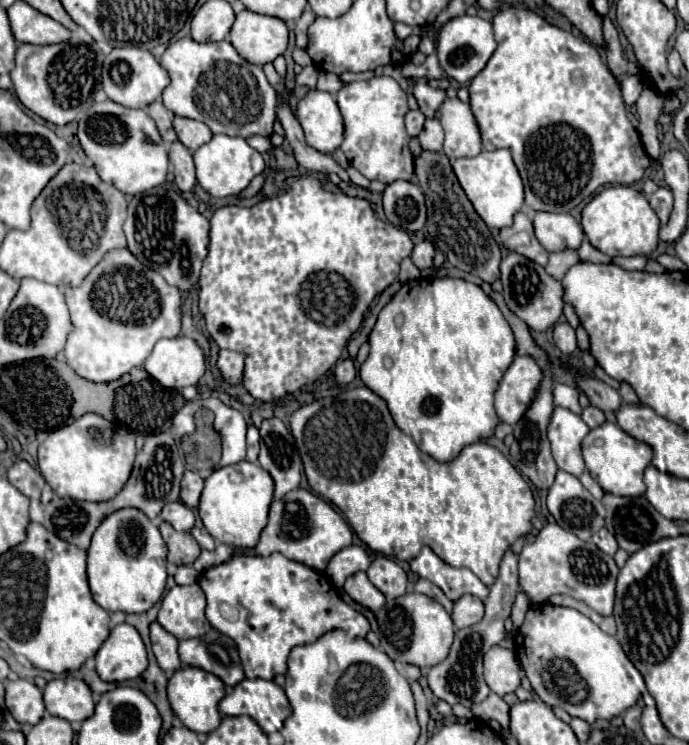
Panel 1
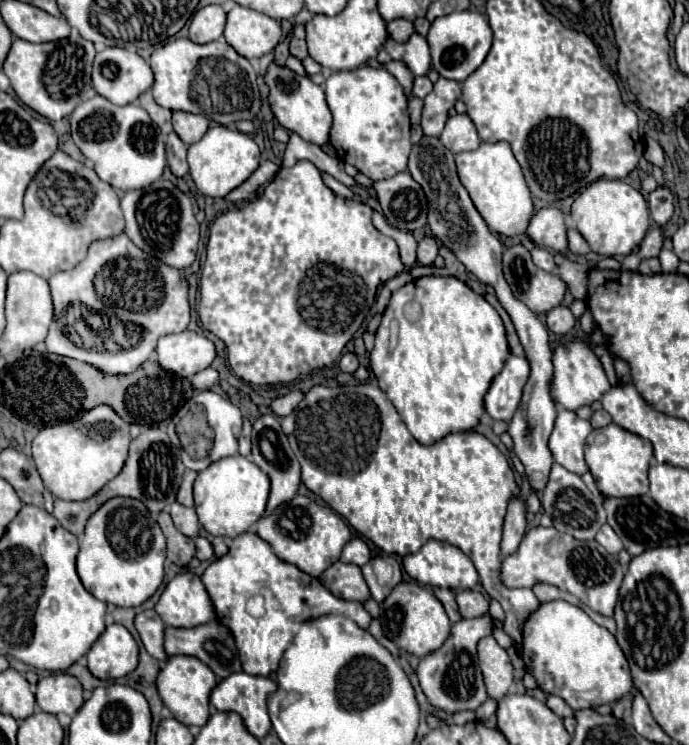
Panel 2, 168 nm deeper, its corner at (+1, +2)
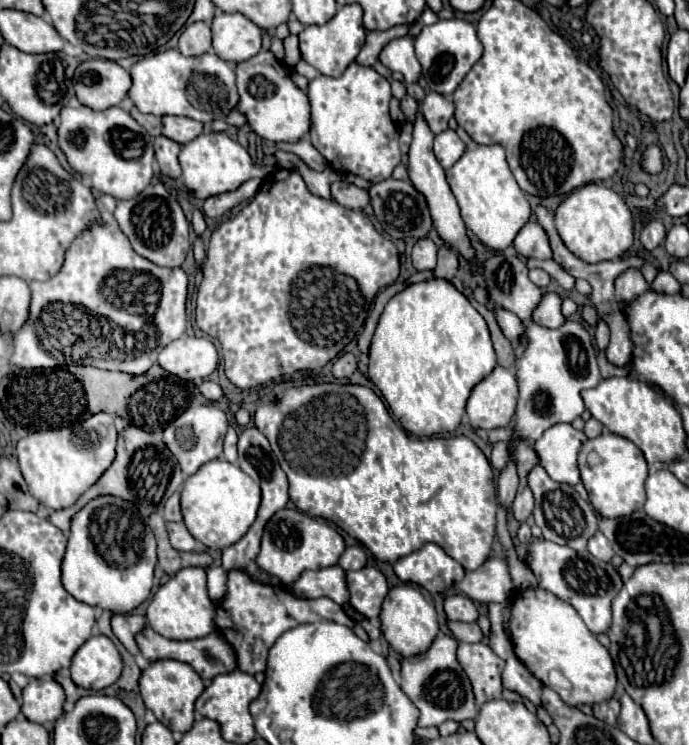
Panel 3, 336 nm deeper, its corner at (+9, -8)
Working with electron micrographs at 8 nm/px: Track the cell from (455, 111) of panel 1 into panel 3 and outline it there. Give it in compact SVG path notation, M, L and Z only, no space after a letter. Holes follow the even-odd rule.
M445 130L435 136L435 156L445 170L451 168L463 156L465 150L467 150L467 146L457 136L455 130Z

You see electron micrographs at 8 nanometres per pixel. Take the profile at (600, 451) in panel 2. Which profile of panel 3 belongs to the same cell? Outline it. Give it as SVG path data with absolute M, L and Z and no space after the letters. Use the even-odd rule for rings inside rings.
M603 432L601 436L587 440L579 452L579 470L581 482L589 492L589 500L601 516L617 518L643 508L643 482L647 478L647 462L643 458L643 452L631 440L611 432Z

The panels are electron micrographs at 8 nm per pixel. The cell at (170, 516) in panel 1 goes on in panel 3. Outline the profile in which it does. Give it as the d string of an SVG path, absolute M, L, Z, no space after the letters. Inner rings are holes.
M167 522L167 532L169 532L169 540L171 540L171 546L175 550L181 550L181 552L191 552L195 548L195 538L189 534L187 526L183 522Z

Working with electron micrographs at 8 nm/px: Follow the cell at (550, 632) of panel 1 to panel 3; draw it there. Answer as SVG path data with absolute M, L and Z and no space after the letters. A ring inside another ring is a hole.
M547 590L517 592L517 596L513 598L511 640L513 640L513 650L515 650L517 658L531 670L531 674L535 678L539 678L551 690L555 690L567 706L579 706L579 704L593 706L593 704L613 698L615 686L617 686L617 676L615 676L613 660L611 660L607 648L601 646L597 642L597 638L587 630L581 616L577 614L577 610L571 604L563 602L561 598L555 598L551 592L547 592Z

